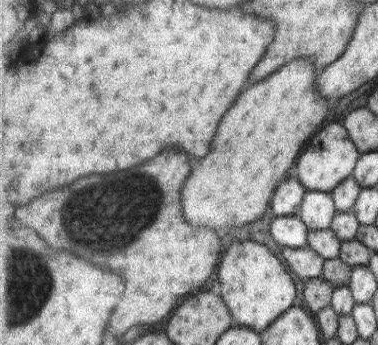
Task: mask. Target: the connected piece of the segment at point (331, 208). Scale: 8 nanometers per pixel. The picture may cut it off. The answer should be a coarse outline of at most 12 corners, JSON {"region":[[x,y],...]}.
{"region":[[310,191],[300,213],[311,230],[333,229],[332,193]]}

